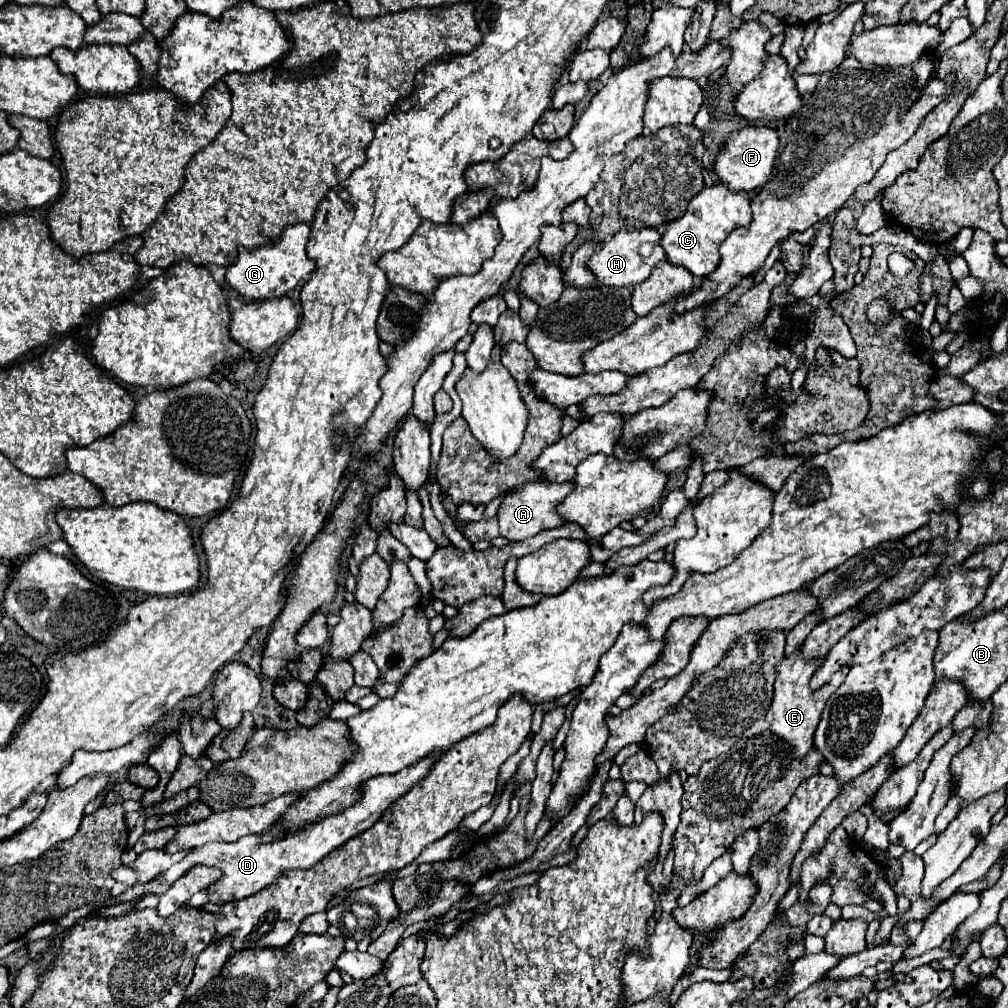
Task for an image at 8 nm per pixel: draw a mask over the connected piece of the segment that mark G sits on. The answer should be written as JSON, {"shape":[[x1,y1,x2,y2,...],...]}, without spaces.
{"shape":[[295,224,287,226,283,230,283,236,269,246,257,248,257,250,239,250,237,262,231,264,225,272,227,282,245,298,245,300,267,300,267,298,281,298,289,290,293,290,301,280,307,280,307,276,315,270,315,262,307,258,307,238,309,238,309,226,307,224]]}

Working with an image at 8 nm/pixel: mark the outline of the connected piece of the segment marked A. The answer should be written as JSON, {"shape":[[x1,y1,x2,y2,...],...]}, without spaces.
{"shape":[[529,482,529,484,525,484,521,490,507,496,499,506,497,516,499,516,501,536,519,542,519,540,535,536,541,530,563,526,565,520,557,512,557,508,565,500,565,496,573,492,573,488,575,488,575,482,563,482,563,484,557,484,557,482]]}

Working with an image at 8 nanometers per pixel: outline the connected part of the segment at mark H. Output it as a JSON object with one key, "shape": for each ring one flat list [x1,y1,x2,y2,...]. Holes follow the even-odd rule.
{"shape":[[643,228,639,232,621,230,609,242,605,242,605,246,599,252,595,252,595,256,591,256,591,270,595,272,597,280,605,286,635,286,647,280,653,266,665,258,665,250,661,248,661,232,657,228],[643,244,653,246,649,256,641,256,639,250]]}

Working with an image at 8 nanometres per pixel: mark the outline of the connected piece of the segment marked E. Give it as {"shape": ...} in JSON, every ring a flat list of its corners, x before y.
{"shape":[[797,648,791,656,783,658,783,662,777,668,775,696,773,696,771,708,767,712,767,722,771,724,771,732,775,732,779,738,783,738,793,748,793,758,803,758,813,748,813,734,821,720,825,702,845,680,845,670,843,670,831,678,831,684,825,684,823,688,819,688,819,692,811,692,809,680,819,664,821,664,819,660,803,660,799,654,799,648]]}

